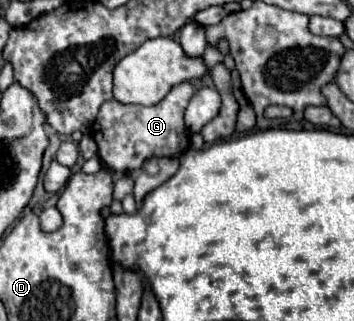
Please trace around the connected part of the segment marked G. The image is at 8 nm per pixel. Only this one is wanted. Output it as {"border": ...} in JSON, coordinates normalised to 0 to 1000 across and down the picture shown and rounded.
{"border":[[[537,255],[497,262],[480,293],[441,330],[294,318],[254,399],[254,424],[277,449],[277,492],[305,530],[384,536],[429,486],[508,486],[537,455],[537,417],[520,393],[520,343],[548,299]]]}

